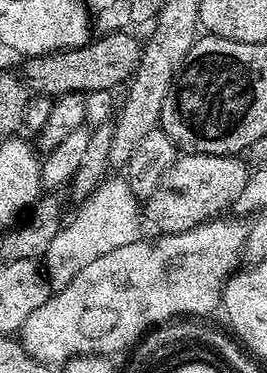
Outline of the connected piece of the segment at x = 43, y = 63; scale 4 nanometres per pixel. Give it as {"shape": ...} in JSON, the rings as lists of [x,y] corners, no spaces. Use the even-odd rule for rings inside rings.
{"shape":[[[106,33],[96,40],[90,41],[84,46],[70,48],[64,52],[54,53],[52,56],[29,56],[24,59],[25,70],[23,69],[23,81],[30,91],[39,94],[48,94],[50,98],[58,98],[60,94],[84,94],[93,93],[96,90],[110,90],[115,86],[128,83],[133,77],[134,71],[141,62],[143,42],[137,38],[132,38],[132,33]]]}

